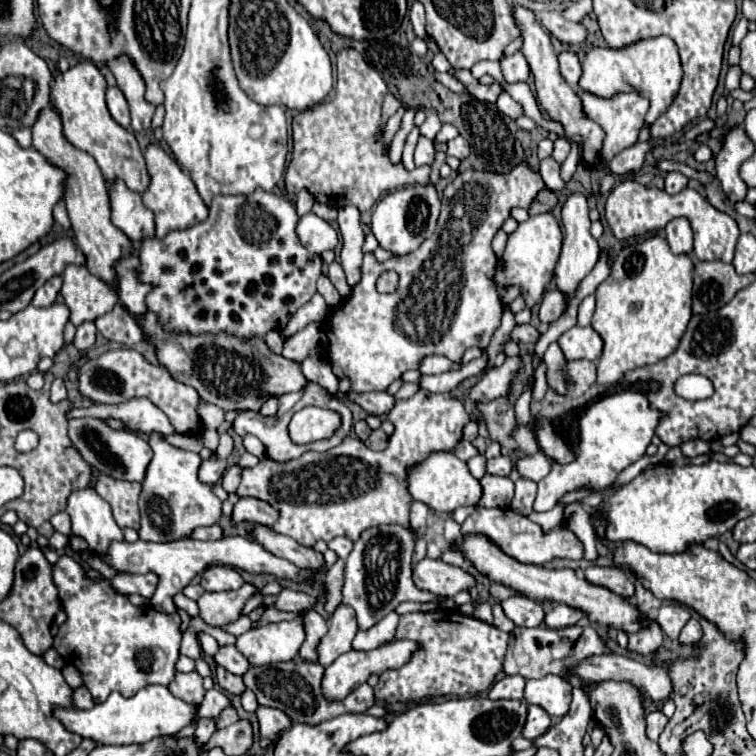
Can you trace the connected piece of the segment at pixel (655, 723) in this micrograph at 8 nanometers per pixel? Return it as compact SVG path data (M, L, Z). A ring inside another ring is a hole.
M651 712L647 714L647 738L657 742L661 732L665 730L667 726L667 716L663 712Z

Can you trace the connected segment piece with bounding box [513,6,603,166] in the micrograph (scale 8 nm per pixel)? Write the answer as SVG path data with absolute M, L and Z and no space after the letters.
M515 6L515 20L519 22L521 26L521 32L523 32L523 48L521 52L525 54L527 62L529 62L529 68L535 76L535 88L537 88L537 102L543 110L547 110L549 118L561 122L565 126L565 134L575 140L581 148L581 156L583 160L589 164L589 166L595 166L599 162L599 146L601 146L601 140L603 140L603 130L599 124L583 118L583 112L581 112L581 102L579 102L579 96L577 92L573 92L571 86L567 86L567 82L563 82L561 74L559 74L559 64L557 64L557 54L551 46L551 40L549 40L549 34L545 32L545 28L535 20L533 12L521 8L521 6Z

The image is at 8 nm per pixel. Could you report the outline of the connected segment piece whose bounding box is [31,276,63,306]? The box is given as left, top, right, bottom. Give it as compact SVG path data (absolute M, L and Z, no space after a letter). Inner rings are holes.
M55 276L51 278L43 288L37 290L37 294L33 296L33 306L49 306L55 302L59 290L61 290L61 284L63 284L63 278L61 276Z

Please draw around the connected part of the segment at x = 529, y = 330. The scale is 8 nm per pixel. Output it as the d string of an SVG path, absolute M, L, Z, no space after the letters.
M517 324L511 332L509 340L517 340L517 342L537 342L537 330L531 324Z

